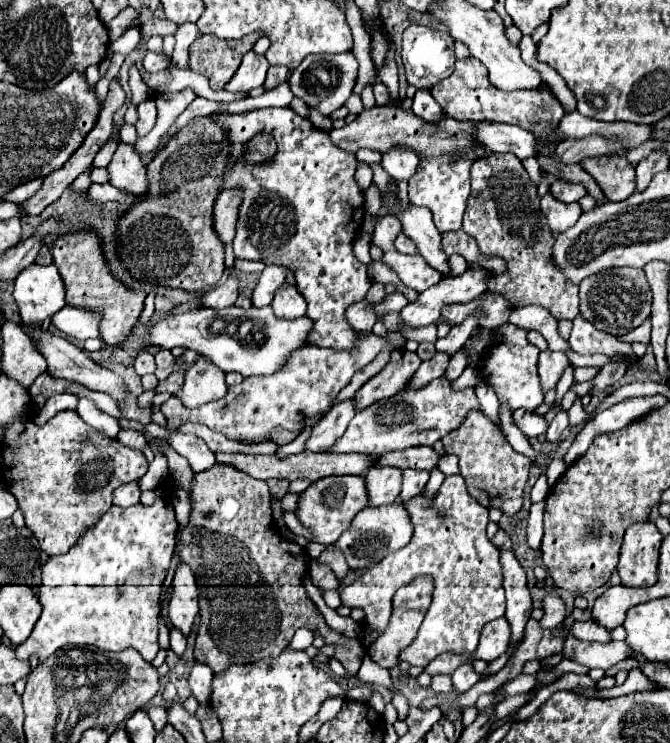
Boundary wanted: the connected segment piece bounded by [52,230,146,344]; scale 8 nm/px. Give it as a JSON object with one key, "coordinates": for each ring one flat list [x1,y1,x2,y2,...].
{"coordinates":[[76,230,58,236,52,244,52,256,54,264,58,266,66,282,66,302,76,308,100,312,102,315,100,340,104,340,106,344,120,344,128,336,132,326,138,322,146,294,142,290,126,288,110,272,102,250,102,238,94,230]]}

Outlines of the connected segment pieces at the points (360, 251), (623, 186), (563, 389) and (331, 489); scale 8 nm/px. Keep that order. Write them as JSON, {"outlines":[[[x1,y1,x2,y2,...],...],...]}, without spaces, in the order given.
{"outlines":[[[360,232,360,236,356,236,356,240,354,240,354,252,356,252,356,258,362,262,362,264,372,264,374,260,372,260,372,256,370,256,370,236,366,234,366,232]],[[624,154,588,158,582,160,582,166,588,174,592,174,610,202,626,200,636,190,636,172]],[[570,365,566,368,564,371,562,377,560,378,558,384,557,384,557,392,556,392,556,399,561,400,565,393,570,389,571,385,574,382,574,366]],[[328,476,328,478,320,478,306,492,300,494,296,516,314,534,316,542,330,546,340,538,344,530,348,530,352,518,364,506,368,506,364,476]]]}

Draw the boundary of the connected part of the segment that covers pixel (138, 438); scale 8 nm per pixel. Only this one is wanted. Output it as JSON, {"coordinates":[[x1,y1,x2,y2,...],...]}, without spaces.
{"coordinates":[[120,428,118,440,120,440,122,444,128,444,130,448,136,448,136,450,144,450,144,448,148,446,146,436,140,434,140,432,136,432,136,430,130,430,130,428]]}

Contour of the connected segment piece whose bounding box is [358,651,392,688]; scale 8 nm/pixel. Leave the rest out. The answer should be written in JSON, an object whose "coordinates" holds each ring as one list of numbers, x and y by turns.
{"coordinates":[[366,651,362,660,362,668,358,672,358,680,364,684,374,684,374,686,392,686,392,678,388,670,380,668,376,662,372,662,369,653]]}

